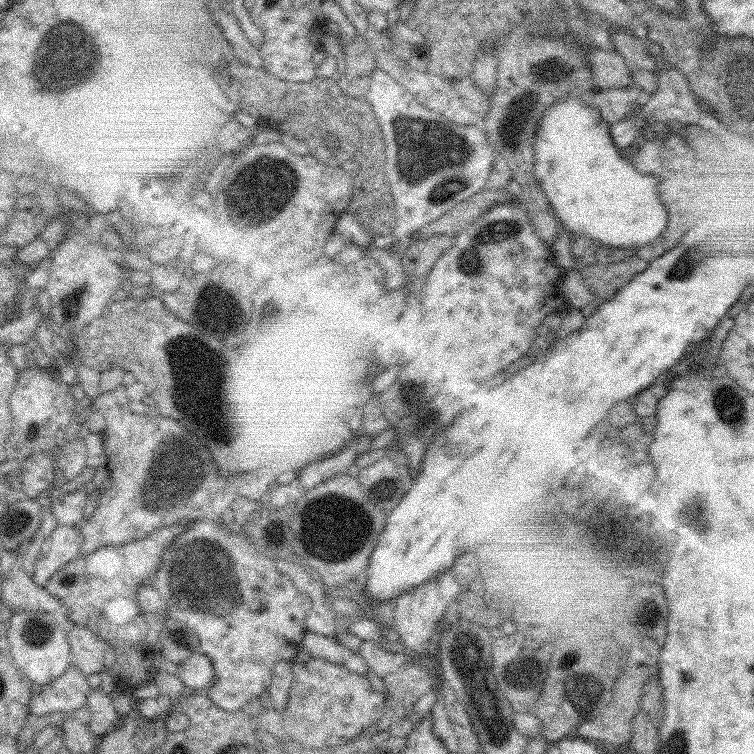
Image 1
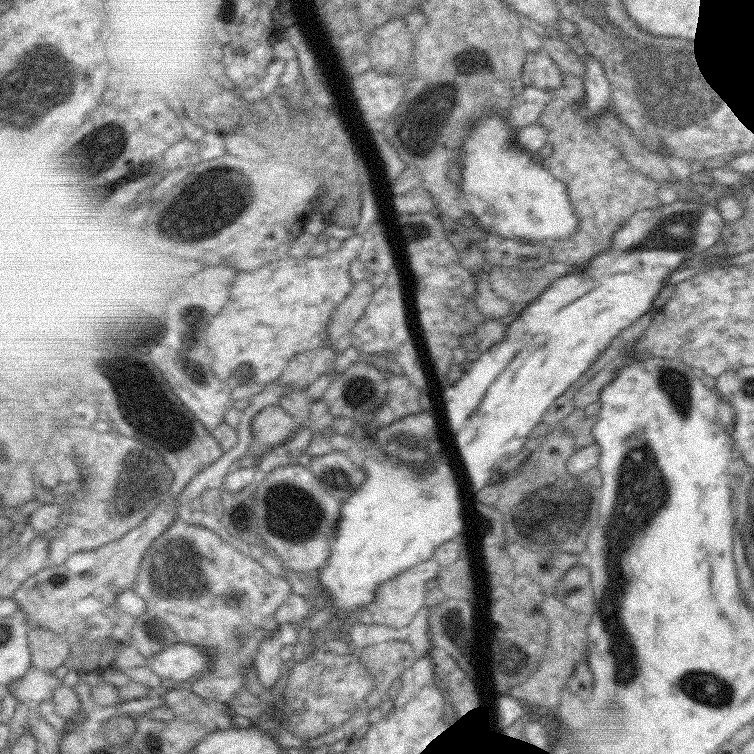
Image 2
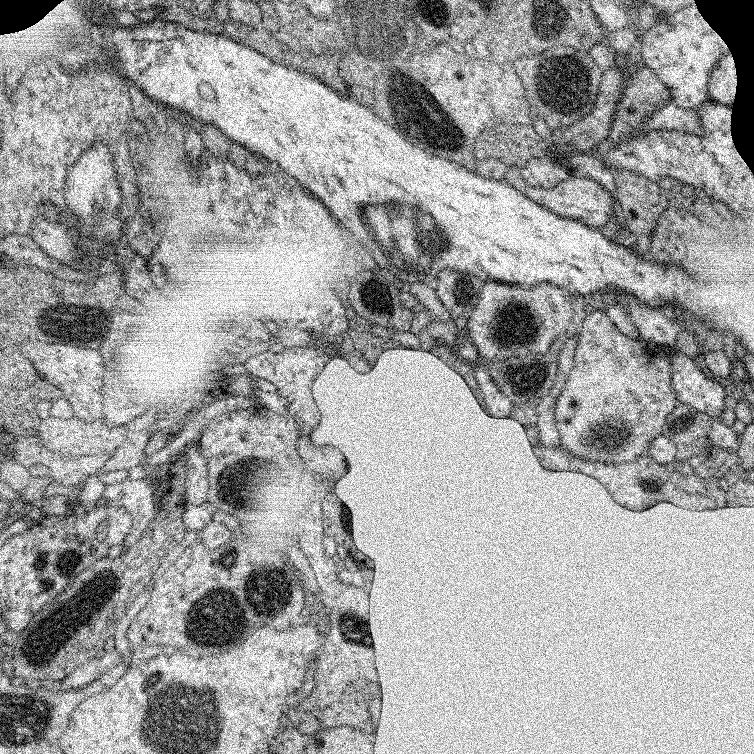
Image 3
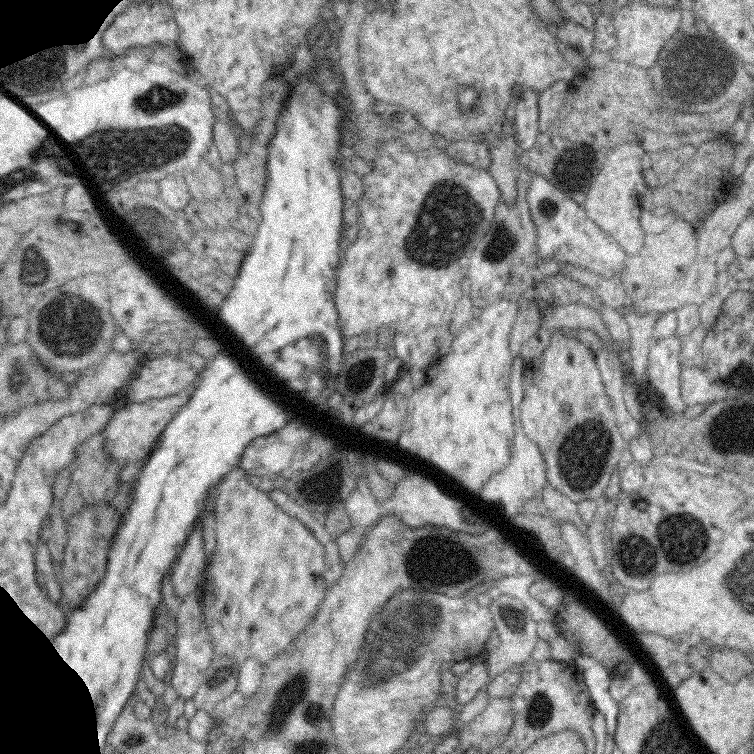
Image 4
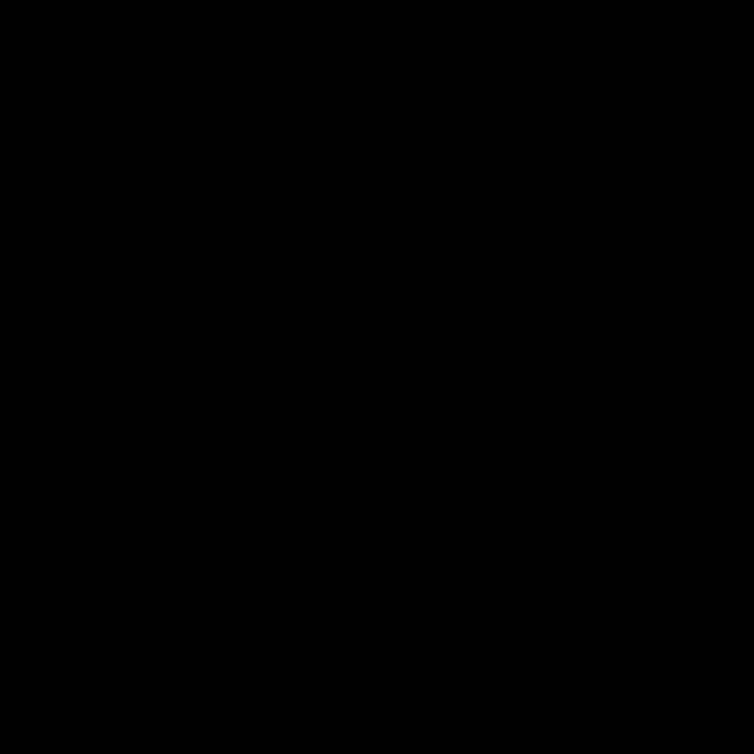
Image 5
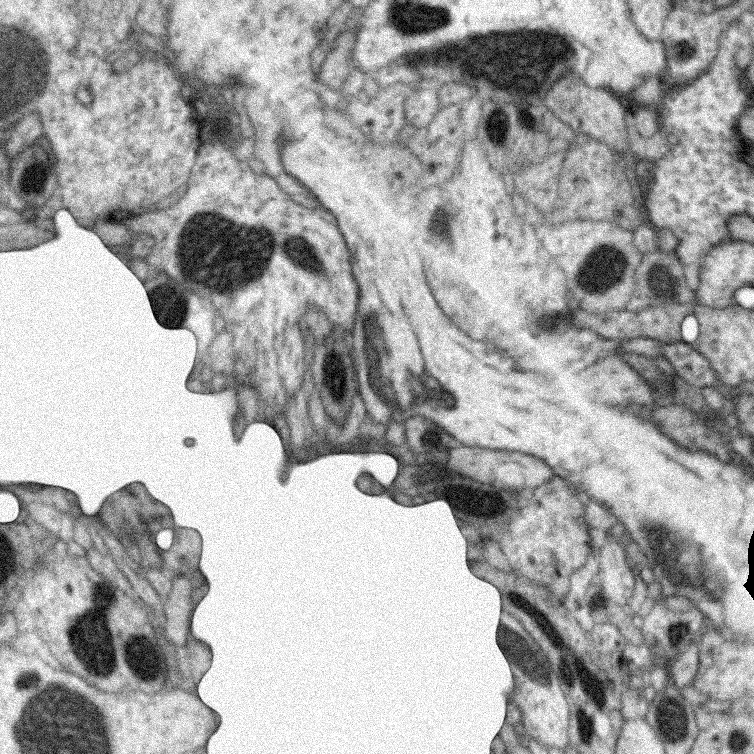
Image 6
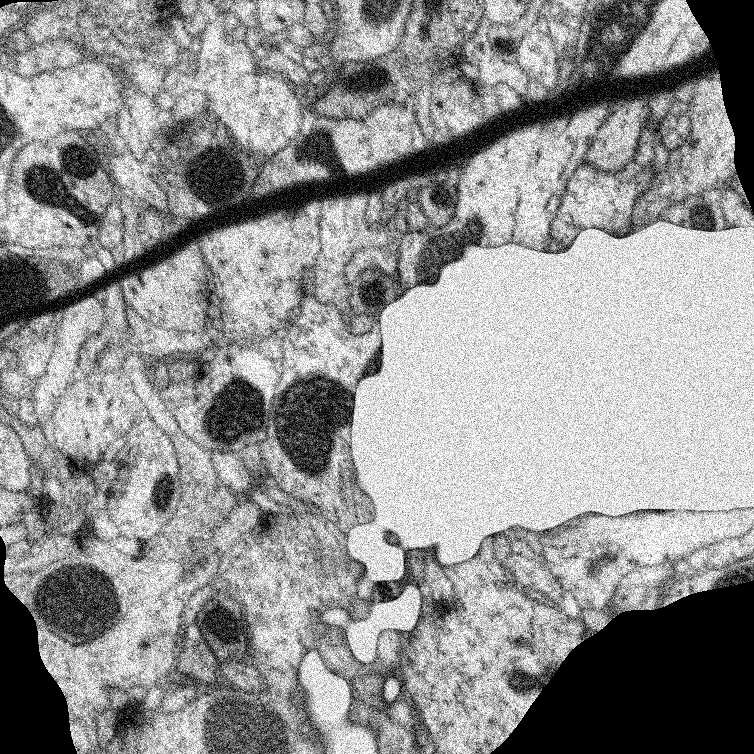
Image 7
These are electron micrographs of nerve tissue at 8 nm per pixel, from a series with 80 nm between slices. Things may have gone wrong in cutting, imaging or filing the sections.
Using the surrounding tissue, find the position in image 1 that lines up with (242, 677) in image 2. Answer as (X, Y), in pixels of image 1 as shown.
(254, 682)

